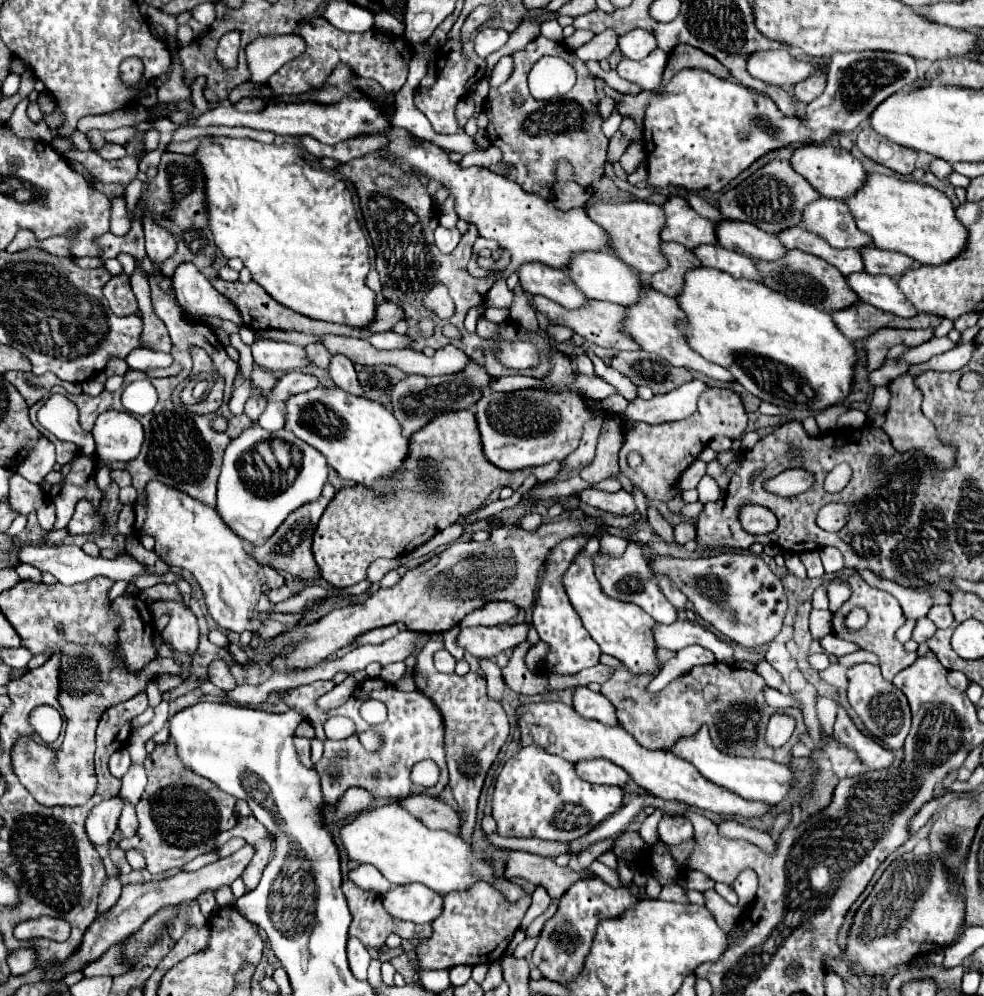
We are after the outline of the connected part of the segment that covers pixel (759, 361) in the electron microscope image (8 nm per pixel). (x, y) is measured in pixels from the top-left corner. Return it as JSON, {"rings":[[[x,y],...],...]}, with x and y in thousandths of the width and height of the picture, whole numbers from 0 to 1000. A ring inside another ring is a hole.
{"rings":[[[715,267],[697,271],[687,303],[697,315],[697,321],[689,321],[689,331],[697,337],[701,349],[720,363],[742,371],[746,382],[772,402],[799,408],[841,410],[862,396],[870,351],[848,327],[841,313],[803,301],[778,289],[774,283],[746,279]],[[791,369],[809,376],[803,380],[803,390],[809,394],[809,400],[803,400],[803,392],[797,392],[799,398],[793,398],[795,394],[789,390]]]}

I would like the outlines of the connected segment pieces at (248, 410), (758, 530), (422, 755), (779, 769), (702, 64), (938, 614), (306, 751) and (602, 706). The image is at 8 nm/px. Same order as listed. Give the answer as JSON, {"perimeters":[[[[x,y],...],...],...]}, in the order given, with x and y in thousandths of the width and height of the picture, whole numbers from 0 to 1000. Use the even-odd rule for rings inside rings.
{"perimeters":[[[[252,400],[250,408],[248,408],[248,416],[250,416],[256,424],[260,424],[262,418],[268,414],[268,410],[270,410],[270,402],[268,402],[268,400]]],[[[766,506],[754,508],[754,512],[750,512],[750,522],[760,536],[780,536],[780,534],[787,534],[791,526],[787,514]]],[[[376,681],[376,683],[370,683],[370,685],[364,687],[364,691],[360,693],[360,701],[356,701],[350,709],[346,709],[341,713],[335,713],[335,715],[323,713],[321,711],[321,701],[331,697],[337,691],[339,691],[339,685],[319,685],[319,687],[313,687],[309,691],[301,691],[301,693],[297,693],[289,699],[289,703],[295,711],[305,713],[311,719],[311,723],[317,725],[317,729],[321,733],[321,741],[329,745],[329,759],[321,767],[321,775],[327,781],[329,803],[333,807],[341,807],[343,801],[348,799],[348,795],[356,789],[368,789],[368,791],[376,793],[382,799],[384,805],[386,803],[388,805],[390,803],[392,805],[402,805],[402,803],[409,803],[417,797],[445,799],[447,793],[455,787],[455,773],[453,773],[453,765],[451,765],[451,747],[449,747],[451,745],[451,727],[449,727],[449,719],[447,719],[445,711],[433,699],[429,699],[423,693],[421,695],[409,695],[409,693],[400,691],[398,687],[390,685],[388,681]],[[376,701],[382,701],[382,703],[390,705],[392,711],[394,711],[392,725],[384,727],[384,729],[378,729],[388,739],[386,753],[374,755],[374,753],[370,753],[366,743],[333,743],[331,741],[327,725],[333,723],[335,719],[354,719],[356,723],[360,723],[362,739],[370,733],[376,733],[376,729],[370,727],[370,723],[366,719],[366,709],[370,707],[370,703],[376,703]],[[337,761],[346,761],[343,779],[337,779],[335,773],[333,773],[337,769]],[[429,763],[441,763],[447,771],[447,783],[439,791],[425,789],[417,783],[419,769],[423,765],[429,765]]],[[[713,729],[705,739],[693,739],[693,743],[687,743],[685,749],[681,751],[681,755],[697,765],[701,765],[703,769],[709,771],[709,775],[713,775],[713,779],[717,779],[717,783],[740,791],[742,795],[748,795],[750,799],[758,801],[758,803],[774,803],[780,807],[789,807],[793,805],[799,795],[803,793],[805,787],[805,777],[803,771],[785,763],[772,763],[772,761],[756,761],[756,759],[744,759],[740,755],[734,755],[732,751],[726,749],[722,735],[717,729]]],[[[689,44],[685,50],[687,52],[683,52],[679,56],[679,66],[675,70],[673,84],[679,84],[683,80],[683,76],[695,68],[713,68],[713,70],[724,72],[730,78],[736,78],[736,80],[742,78],[742,70],[738,66],[734,66],[726,56],[713,52],[705,46],[699,46],[699,44]]],[[[948,607],[943,614],[943,620],[953,629],[953,631],[963,631],[968,626],[970,619],[963,608]]],[[[299,741],[299,749],[301,749],[301,755],[303,755],[303,761],[305,765],[311,769],[311,771],[317,771],[317,763],[315,763],[315,747],[317,747],[317,741]]],[[[587,689],[581,695],[581,705],[583,705],[583,713],[593,721],[602,721],[602,723],[606,721],[620,729],[628,727],[624,709],[610,695],[602,695],[596,689]]]]}

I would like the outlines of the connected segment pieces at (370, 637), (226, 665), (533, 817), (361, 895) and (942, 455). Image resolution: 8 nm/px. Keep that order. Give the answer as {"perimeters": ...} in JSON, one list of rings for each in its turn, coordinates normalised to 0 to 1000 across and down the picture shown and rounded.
{"perimeters":[[[[396,627],[392,631],[380,631],[376,635],[370,635],[364,643],[360,643],[358,649],[364,651],[364,649],[370,649],[370,647],[388,647],[388,645],[392,645],[394,641],[402,639],[409,633],[413,633],[413,627]]],[[[220,661],[211,669],[211,679],[213,679],[213,685],[226,693],[238,693],[240,691],[240,683],[234,675],[234,665],[230,665],[228,661]]],[[[537,749],[537,751],[528,751],[528,755],[524,755],[520,761],[512,765],[512,771],[504,781],[504,789],[500,797],[500,819],[504,823],[504,835],[512,841],[549,841],[549,843],[581,845],[598,837],[616,819],[624,817],[632,809],[632,801],[634,801],[632,791],[600,787],[589,779],[585,779],[583,767],[567,759],[555,757],[551,751]]],[[[352,884],[348,888],[348,896],[354,904],[354,914],[358,918],[358,928],[356,928],[356,940],[364,942],[372,952],[388,952],[392,942],[396,938],[404,938],[407,942],[417,942],[417,944],[433,944],[437,942],[439,936],[439,928],[421,928],[421,926],[409,926],[398,922],[390,912],[388,912],[388,904],[384,898],[380,896],[370,896],[366,894],[362,888],[358,888],[356,884]]],[[[915,378],[902,386],[902,392],[904,392],[907,400],[904,400],[904,408],[900,412],[898,434],[904,438],[909,450],[913,450],[913,454],[937,452],[947,462],[949,470],[953,470],[953,472],[965,470],[970,466],[970,450],[965,450],[953,442],[947,424],[937,416],[937,412],[935,412],[937,394],[929,388],[929,380],[927,378]]]]}

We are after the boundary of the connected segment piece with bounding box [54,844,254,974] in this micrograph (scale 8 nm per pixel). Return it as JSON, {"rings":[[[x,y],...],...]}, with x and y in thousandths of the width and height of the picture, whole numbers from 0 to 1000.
{"rings":[[[250,847],[240,857],[220,863],[199,876],[181,876],[179,880],[163,884],[163,886],[144,886],[144,888],[126,890],[116,912],[112,912],[112,916],[108,916],[108,920],[100,920],[93,926],[93,930],[87,934],[87,940],[83,942],[83,952],[79,952],[79,956],[75,956],[75,960],[71,960],[71,964],[67,964],[67,968],[55,968],[55,972],[63,972],[63,976],[69,976],[69,978],[83,974],[89,966],[100,964],[106,956],[110,956],[112,950],[122,948],[124,942],[136,938],[144,930],[144,926],[148,922],[152,922],[161,912],[171,910],[171,908],[183,908],[189,904],[197,904],[207,894],[222,894],[224,890],[234,890],[248,876],[250,867],[254,867],[256,859],[258,859],[258,849]]]}

